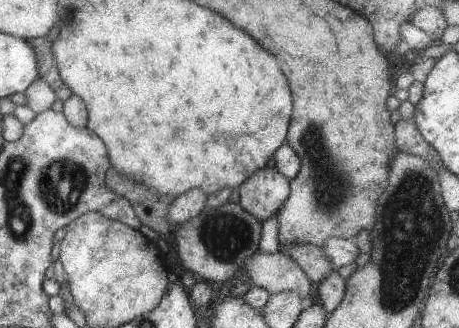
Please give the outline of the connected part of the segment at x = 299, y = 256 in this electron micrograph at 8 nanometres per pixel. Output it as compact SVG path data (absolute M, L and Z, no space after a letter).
M278 241L277 252L283 253L285 257L293 259L301 271L305 272L305 275L309 276L313 285L323 281L325 275L329 275L331 271L336 271L336 267L333 267L333 263L325 257L325 253L321 251L320 247L315 247L311 244L299 244L299 243L281 243Z

